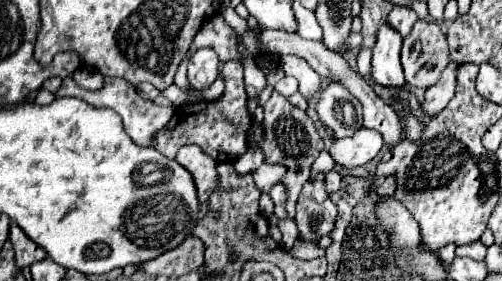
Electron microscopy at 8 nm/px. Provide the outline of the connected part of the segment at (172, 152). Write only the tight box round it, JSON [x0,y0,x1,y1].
[152,61,252,161]

